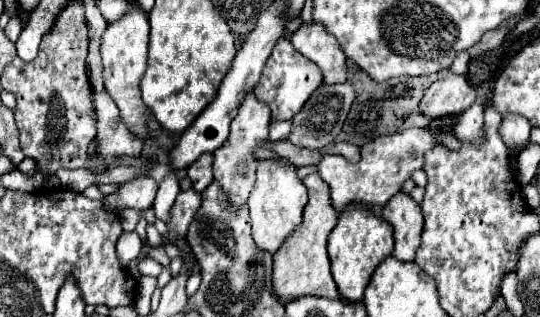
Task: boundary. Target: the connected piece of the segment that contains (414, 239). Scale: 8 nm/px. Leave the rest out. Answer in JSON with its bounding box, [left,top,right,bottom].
[382,192,424,262]

